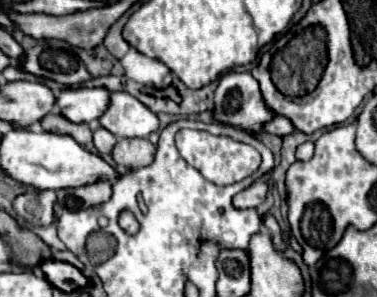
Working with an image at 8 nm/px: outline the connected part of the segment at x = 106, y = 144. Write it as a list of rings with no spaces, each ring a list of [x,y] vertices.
[[[92,122],[90,124],[92,132],[94,132],[94,146],[100,154],[108,154],[112,152],[114,144],[118,142],[118,138],[112,134],[112,132],[106,132],[106,128],[98,128],[98,122]]]

